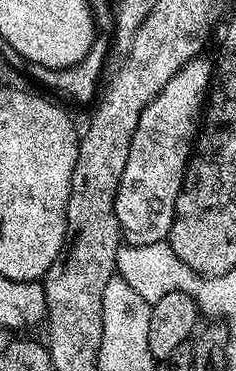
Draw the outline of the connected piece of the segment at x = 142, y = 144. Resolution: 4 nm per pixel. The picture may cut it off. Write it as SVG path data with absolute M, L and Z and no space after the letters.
M199 55L184 63L184 67L164 83L164 91L144 107L144 115L140 115L140 123L136 123L136 135L132 135L128 163L124 163L124 175L120 175L114 204L125 244L147 245L169 238L176 199L186 177L186 166L212 84L212 65L204 58Z

